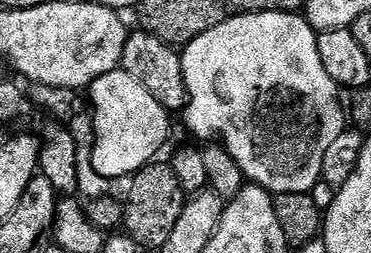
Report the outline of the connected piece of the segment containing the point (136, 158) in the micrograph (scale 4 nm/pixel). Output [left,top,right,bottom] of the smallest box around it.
[88,69,170,181]

